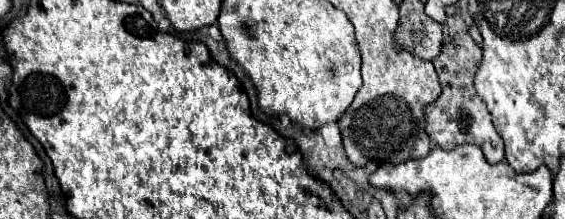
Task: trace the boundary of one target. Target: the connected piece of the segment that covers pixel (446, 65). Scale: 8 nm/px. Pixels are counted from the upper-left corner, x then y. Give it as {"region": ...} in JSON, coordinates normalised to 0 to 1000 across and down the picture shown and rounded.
{"region":[[[812,151],[812,160],[805,160],[805,178],[798,178],[795,196],[784,205],[781,260],[773,260],[773,279],[766,279],[766,297],[773,315],[773,342],[777,342],[777,370],[784,397],[781,443],[766,479],[759,479],[756,516],[752,516],[756,616],[766,644],[766,662],[773,662],[788,689],[795,689],[809,662],[823,662],[823,653],[844,662],[869,753],[887,744],[894,726],[887,616],[876,598],[865,498],[837,388],[841,333],[851,297],[851,215],[834,178],[834,160]]]}

